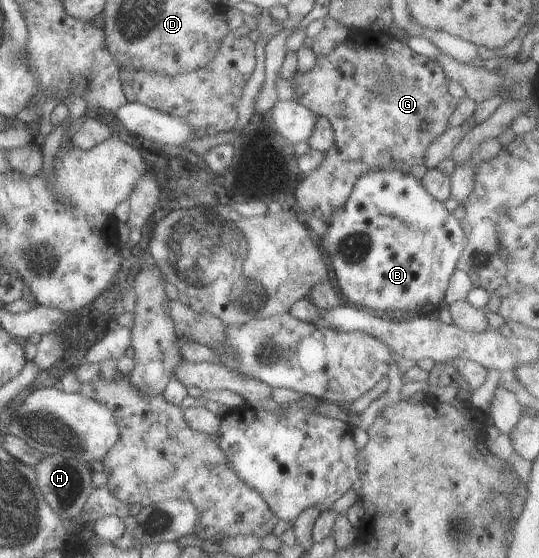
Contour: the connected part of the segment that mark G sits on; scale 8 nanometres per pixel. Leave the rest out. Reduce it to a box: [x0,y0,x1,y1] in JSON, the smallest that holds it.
[289,29,458,224]

